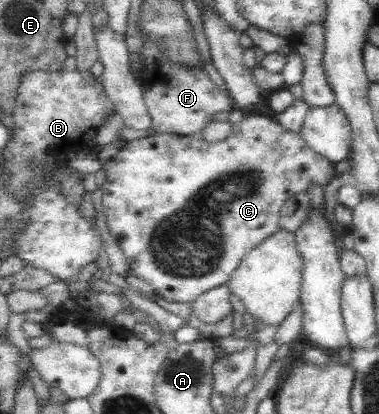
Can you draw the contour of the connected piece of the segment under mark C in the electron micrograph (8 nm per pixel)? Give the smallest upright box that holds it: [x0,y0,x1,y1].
[101,113,335,303]

